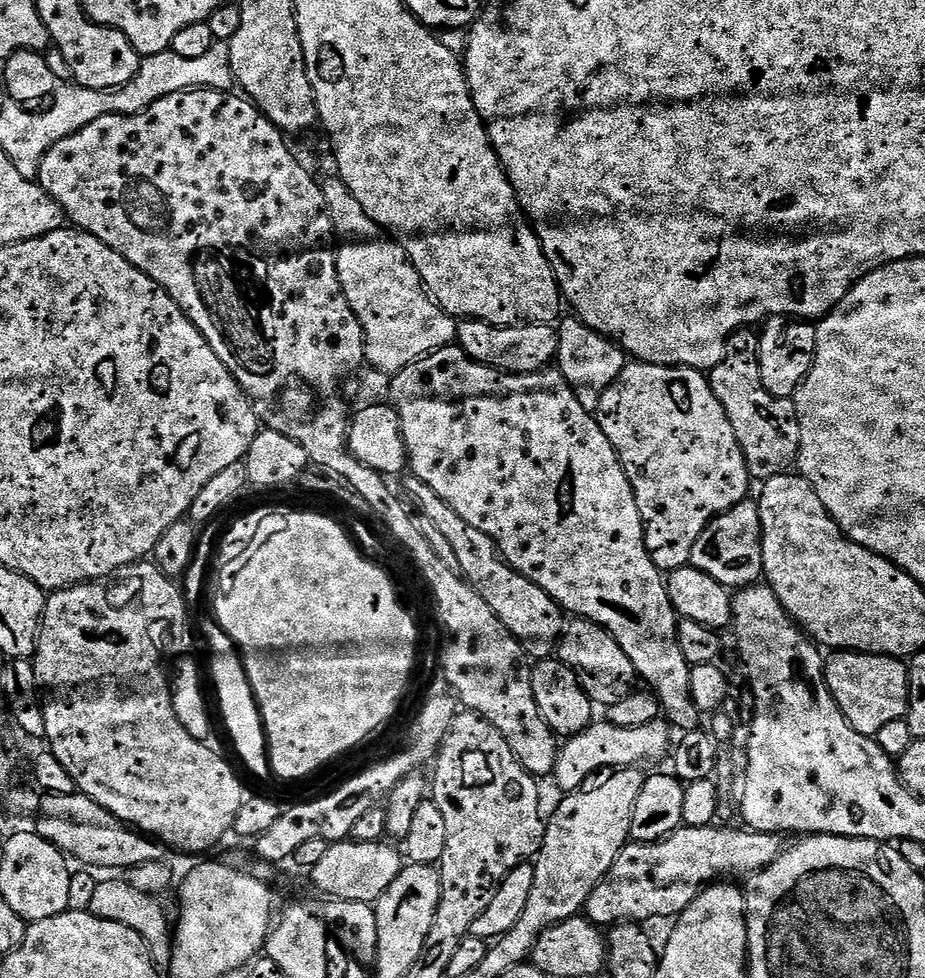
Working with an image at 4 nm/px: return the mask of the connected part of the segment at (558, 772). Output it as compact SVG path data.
M663 719L650 722L646 726L614 726L607 722L593 722L585 732L567 737L556 753L554 781L561 788L561 793L571 794L583 789L595 772L603 768L619 770L643 765L643 760L660 760L669 755L674 744L674 732Z

